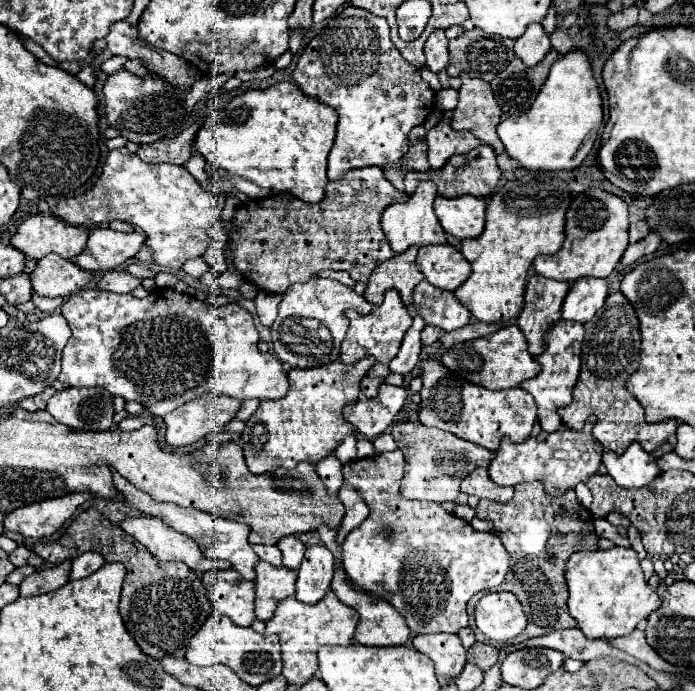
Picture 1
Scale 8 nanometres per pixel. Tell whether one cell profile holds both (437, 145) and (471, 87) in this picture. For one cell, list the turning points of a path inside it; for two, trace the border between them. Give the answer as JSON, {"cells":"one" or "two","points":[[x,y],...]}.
{"cells":"two","points":[[449,119],[452,129],[455,129],[456,131],[469,131],[470,133],[473,133],[476,137],[478,137],[480,141],[483,141],[483,144]]}

